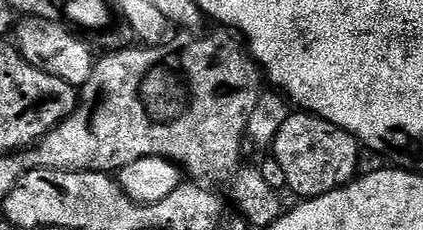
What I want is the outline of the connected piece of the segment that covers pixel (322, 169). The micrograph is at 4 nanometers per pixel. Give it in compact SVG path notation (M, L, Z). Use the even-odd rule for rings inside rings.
M289 112L286 123L282 123L278 135L272 140L270 153L282 166L288 189L296 192L300 199L326 195L356 180L361 172L362 146L356 136L314 113Z

